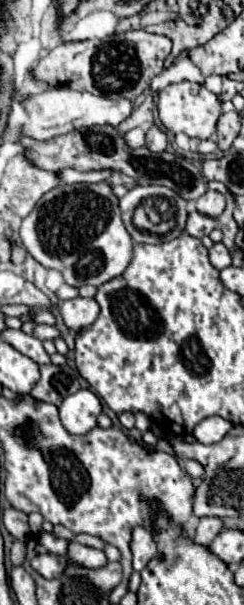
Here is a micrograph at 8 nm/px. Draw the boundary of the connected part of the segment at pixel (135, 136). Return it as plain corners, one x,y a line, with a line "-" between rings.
133,128
125,134
125,142
129,148
141,148
145,144
145,132
141,128

